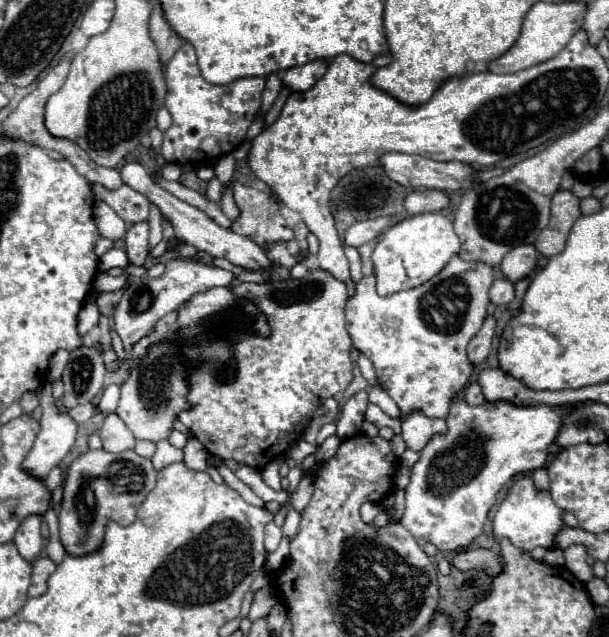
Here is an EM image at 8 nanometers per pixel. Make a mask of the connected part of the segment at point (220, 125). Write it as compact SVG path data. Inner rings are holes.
M185 42L165 66L165 82L165 107L157 111L156 121L157 128L162 132L171 126L163 134L161 156L173 164L213 162L239 148L245 142L247 130L261 106L261 94L265 90L265 78L239 78L225 86L209 84L199 72L197 56L189 42Z

